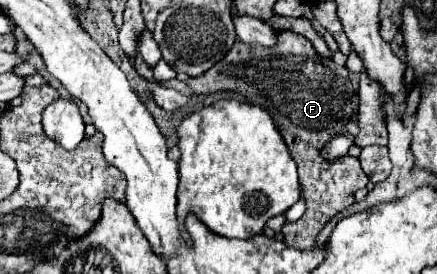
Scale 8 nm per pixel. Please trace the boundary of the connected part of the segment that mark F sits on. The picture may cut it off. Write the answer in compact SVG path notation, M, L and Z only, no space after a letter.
M282 30L274 48L236 42L228 56L224 56L200 78L188 78L186 82L170 80L164 82L164 86L176 88L182 94L238 90L250 104L262 106L272 116L274 124L284 136L286 146L290 148L290 154L298 162L298 174L302 184L300 194L306 202L304 216L296 222L286 222L282 228L284 244L288 246L296 246L298 250L312 248L324 224L338 212L350 208L354 204L354 192L368 184L368 176L360 168L358 158L346 154L340 160L330 162L322 156L326 142L342 134L344 126L354 114L354 86L348 80L348 68L338 66L334 60L318 56L312 42L296 32Z

